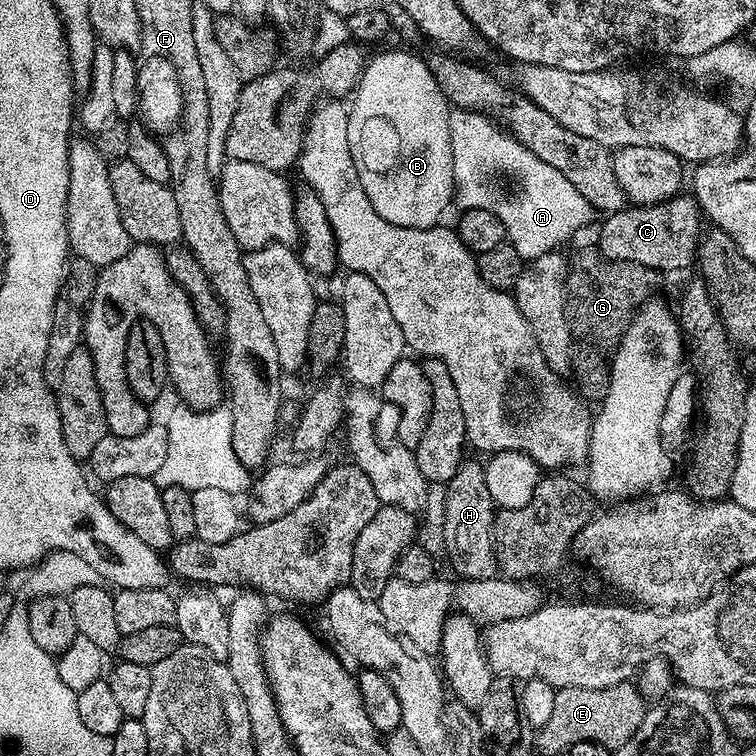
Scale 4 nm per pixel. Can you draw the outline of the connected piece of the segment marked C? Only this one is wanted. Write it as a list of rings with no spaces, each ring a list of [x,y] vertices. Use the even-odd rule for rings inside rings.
[[[677,194],[660,204],[647,206],[629,206],[620,212],[614,212],[603,217],[604,225],[600,228],[600,255],[608,260],[623,260],[625,264],[641,264],[647,268],[655,268],[661,274],[676,272],[679,268],[693,267],[698,256],[698,249],[702,239],[702,211],[695,195]]]

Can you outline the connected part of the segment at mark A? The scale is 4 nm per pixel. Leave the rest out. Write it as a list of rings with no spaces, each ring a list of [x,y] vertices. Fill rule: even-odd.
[[[453,107],[449,111],[450,118],[450,150],[454,154],[454,186],[456,187],[455,203],[461,209],[488,208],[502,222],[508,231],[507,243],[513,244],[518,254],[525,262],[536,260],[542,254],[555,252],[571,238],[575,232],[580,232],[592,220],[594,209],[592,204],[574,190],[574,182],[566,178],[566,174],[558,174],[554,166],[546,166],[542,158],[530,154],[526,146],[519,144],[507,130],[500,127],[490,116],[480,112],[471,112],[465,108]],[[500,176],[513,176],[520,187],[520,193],[515,196],[504,185]]]

